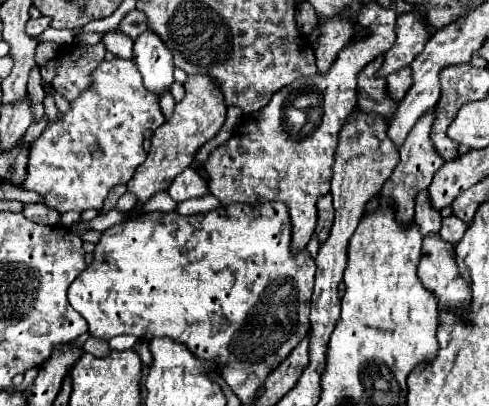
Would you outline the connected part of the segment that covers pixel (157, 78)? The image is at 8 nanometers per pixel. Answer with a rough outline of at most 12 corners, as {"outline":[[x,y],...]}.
{"outline":[[145,31],[135,41],[135,65],[157,99],[175,83],[165,43]]}

